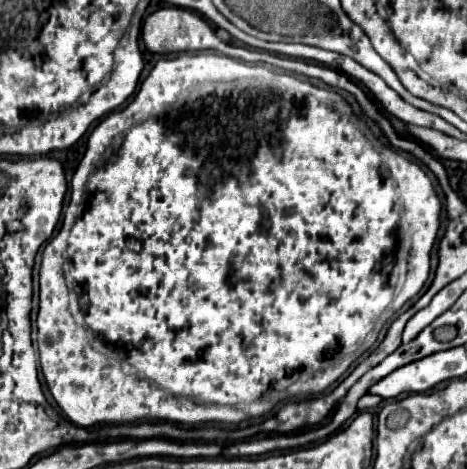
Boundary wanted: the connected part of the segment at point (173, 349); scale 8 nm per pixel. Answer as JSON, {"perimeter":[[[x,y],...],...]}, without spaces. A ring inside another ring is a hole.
{"perimeter":[[[195,50],[195,52],[181,52],[176,58],[162,57],[142,82],[141,88],[127,108],[111,112],[89,136],[87,152],[79,162],[77,172],[71,178],[71,202],[65,214],[65,226],[63,230],[59,230],[55,238],[49,240],[49,244],[43,250],[41,270],[39,270],[41,290],[39,290],[39,314],[37,314],[37,344],[39,344],[41,370],[49,386],[49,392],[53,394],[59,408],[73,420],[73,424],[81,428],[89,428],[103,422],[127,424],[137,420],[165,420],[165,422],[179,422],[191,426],[207,424],[207,422],[237,424],[247,418],[257,418],[271,412],[281,400],[297,398],[297,396],[317,396],[325,388],[329,388],[373,344],[369,342],[361,346],[369,332],[377,329],[379,316],[385,312],[385,308],[389,308],[399,290],[403,287],[401,294],[397,294],[399,298],[395,306],[403,306],[405,300],[409,300],[423,288],[423,284],[429,278],[431,250],[439,234],[439,226],[441,226],[441,200],[427,172],[407,154],[401,154],[379,141],[336,90],[313,86],[307,77],[297,76],[271,64],[243,62],[225,56],[217,50]],[[247,164],[249,164],[249,174],[239,176],[241,168]],[[395,180],[403,180],[405,204],[397,194]],[[403,212],[407,216],[411,228],[409,232],[413,236],[411,256],[409,253],[412,239],[407,236],[399,238],[395,232]],[[305,254],[307,254],[309,276],[307,274],[303,276],[303,272],[307,272],[303,270],[301,264]],[[73,291],[79,294],[79,306],[82,310],[79,315],[70,313],[69,298]]]}

